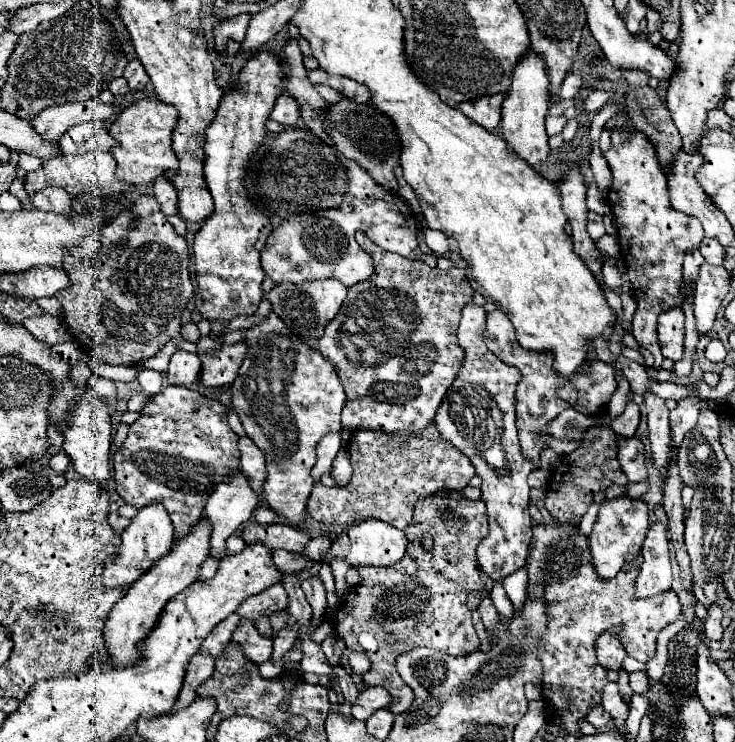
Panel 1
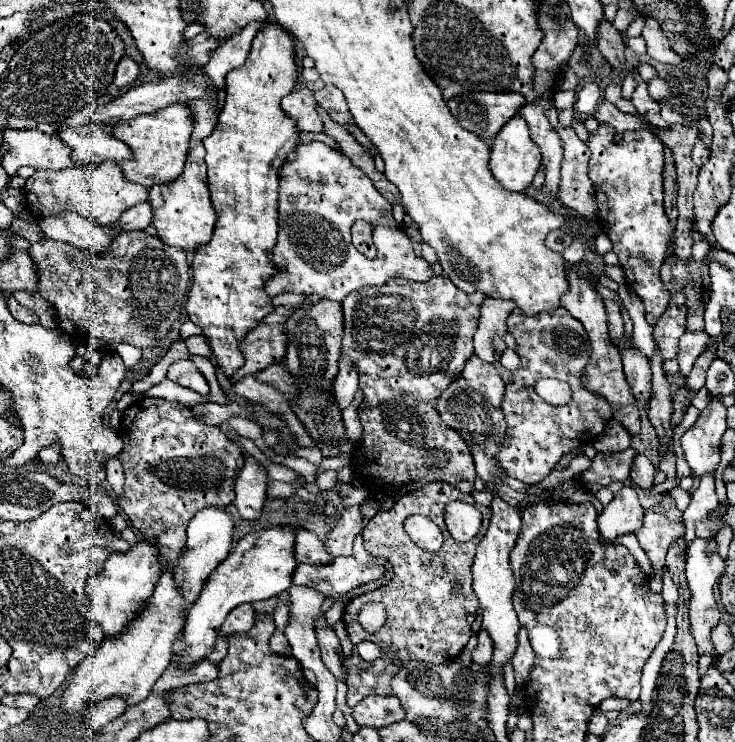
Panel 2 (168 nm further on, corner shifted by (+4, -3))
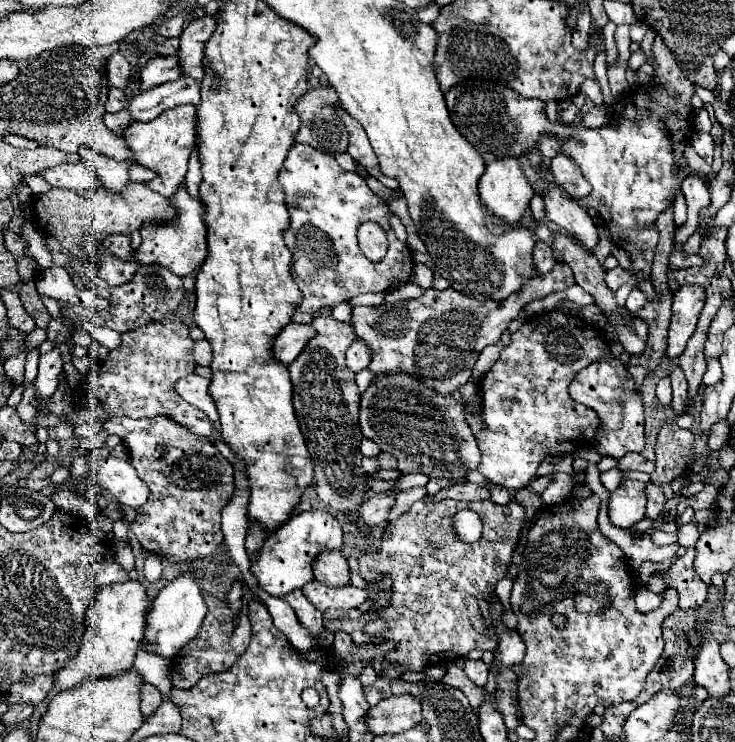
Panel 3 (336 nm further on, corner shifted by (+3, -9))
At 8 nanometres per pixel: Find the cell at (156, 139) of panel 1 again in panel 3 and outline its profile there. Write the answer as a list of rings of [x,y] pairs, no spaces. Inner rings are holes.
[[[176,106],[160,114],[160,118],[154,118],[152,122],[134,122],[124,130],[124,138],[130,150],[134,152],[136,162],[156,172],[156,178],[148,182],[148,188],[170,198],[172,194],[176,194],[176,190],[184,182],[188,160],[196,144],[196,108]]]

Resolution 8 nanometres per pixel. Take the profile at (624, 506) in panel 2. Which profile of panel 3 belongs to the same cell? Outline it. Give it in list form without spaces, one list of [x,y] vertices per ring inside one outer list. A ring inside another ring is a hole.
[[[622,480],[620,486],[610,494],[608,516],[610,522],[618,528],[630,528],[640,522],[646,514],[646,494],[644,482]]]

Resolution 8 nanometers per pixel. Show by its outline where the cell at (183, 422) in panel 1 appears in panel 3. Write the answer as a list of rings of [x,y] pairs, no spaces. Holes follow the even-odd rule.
[[[166,416],[132,420],[132,418],[110,418],[104,424],[108,434],[118,434],[130,454],[130,464],[136,468],[138,476],[148,484],[150,498],[148,502],[136,512],[136,520],[130,524],[138,542],[152,552],[162,554],[172,562],[194,562],[210,556],[222,542],[220,530],[220,512],[226,502],[230,502],[234,494],[234,470],[232,464],[214,448],[208,438],[200,438],[190,430],[178,426]]]

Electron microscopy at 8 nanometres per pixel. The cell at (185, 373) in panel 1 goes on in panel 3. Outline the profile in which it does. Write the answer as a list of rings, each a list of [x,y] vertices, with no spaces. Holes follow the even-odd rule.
[[[190,374],[186,378],[180,378],[176,382],[176,392],[190,404],[194,404],[196,408],[200,408],[202,412],[206,412],[206,416],[216,422],[218,420],[218,410],[212,402],[212,396],[208,392],[208,386],[210,386],[210,380],[208,378],[202,378],[202,376],[196,376],[196,374]]]

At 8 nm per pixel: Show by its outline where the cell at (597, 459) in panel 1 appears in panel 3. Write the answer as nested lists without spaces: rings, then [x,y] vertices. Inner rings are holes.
[[[632,452],[632,454],[626,454],[620,462],[618,462],[618,468],[620,470],[640,470],[640,472],[652,472],[654,470],[654,462],[642,458],[640,454]]]

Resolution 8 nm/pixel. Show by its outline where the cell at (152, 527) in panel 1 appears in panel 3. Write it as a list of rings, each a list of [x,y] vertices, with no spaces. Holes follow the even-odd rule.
[[[128,580],[124,584],[110,584],[102,586],[96,598],[94,608],[86,616],[86,632],[80,644],[80,650],[60,674],[56,674],[54,688],[56,692],[66,692],[86,682],[88,678],[110,678],[122,672],[128,672],[134,664],[138,642],[142,640],[146,628],[146,612],[148,600],[146,590],[140,582]]]

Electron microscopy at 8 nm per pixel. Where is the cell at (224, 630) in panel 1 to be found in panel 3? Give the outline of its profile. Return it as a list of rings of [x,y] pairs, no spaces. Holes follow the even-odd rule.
[[[142,682],[142,688],[140,688],[140,712],[144,716],[144,720],[148,720],[156,708],[162,704],[162,694],[156,686],[148,684],[148,682]]]

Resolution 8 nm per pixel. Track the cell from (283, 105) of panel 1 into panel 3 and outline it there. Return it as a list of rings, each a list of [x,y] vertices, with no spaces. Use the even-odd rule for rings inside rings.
[[[316,86],[316,90],[308,90],[296,104],[300,116],[296,142],[324,150],[324,154],[330,156],[346,152],[348,130],[344,130],[344,124],[336,118],[332,106],[340,106],[340,98],[332,86]]]

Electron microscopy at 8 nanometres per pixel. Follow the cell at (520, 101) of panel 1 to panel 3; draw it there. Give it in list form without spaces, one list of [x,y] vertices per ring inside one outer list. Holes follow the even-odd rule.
[[[502,158],[496,164],[488,164],[486,172],[478,182],[478,192],[480,192],[482,206],[490,212],[490,218],[486,220],[486,224],[488,224],[488,230],[492,230],[492,234],[504,234],[514,226],[518,226],[520,218],[524,216],[524,210],[530,204],[530,198],[534,196],[532,186],[522,174],[520,158]]]

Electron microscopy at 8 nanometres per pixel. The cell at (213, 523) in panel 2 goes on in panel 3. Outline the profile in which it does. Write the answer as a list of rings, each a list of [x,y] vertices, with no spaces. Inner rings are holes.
[[[192,572],[180,574],[166,588],[162,588],[156,600],[152,602],[152,608],[146,616],[146,630],[144,630],[146,634],[140,642],[140,648],[170,660],[200,630],[204,616],[206,616],[206,602],[204,602],[198,578]]]

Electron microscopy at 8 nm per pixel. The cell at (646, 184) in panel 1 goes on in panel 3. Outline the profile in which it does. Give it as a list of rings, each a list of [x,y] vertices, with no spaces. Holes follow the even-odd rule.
[[[660,36],[654,38],[652,56],[656,60],[652,84],[632,88],[628,96],[624,94],[622,112],[614,114],[608,124],[600,128],[586,128],[584,124],[580,124],[570,136],[552,134],[538,142],[540,154],[544,154],[544,162],[548,162],[548,166],[558,152],[576,160],[584,178],[592,184],[592,194],[576,202],[582,208],[594,208],[602,216],[614,244],[624,248],[632,260],[634,270],[630,272],[622,268],[606,272],[604,282],[608,282],[608,288],[616,292],[624,282],[628,282],[632,272],[642,270],[646,278],[638,282],[638,288],[648,296],[648,300],[656,296],[648,274],[654,258],[654,248],[658,244],[658,230],[654,228],[658,214],[674,204],[684,178],[698,176],[704,178],[706,184],[710,184],[710,178],[706,174],[692,170],[684,160],[687,144],[684,140],[689,141],[694,132],[694,114],[690,104],[694,86],[680,72],[678,64],[672,58],[672,52],[666,48]]]

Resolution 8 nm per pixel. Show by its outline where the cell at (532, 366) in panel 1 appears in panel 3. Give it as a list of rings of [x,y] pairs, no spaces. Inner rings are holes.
[[[544,312],[528,318],[482,380],[484,430],[476,434],[482,462],[478,472],[506,488],[524,488],[536,478],[540,462],[550,454],[572,454],[592,442],[598,414],[572,400],[568,384],[582,366],[598,362],[610,348],[600,330],[576,316]]]

